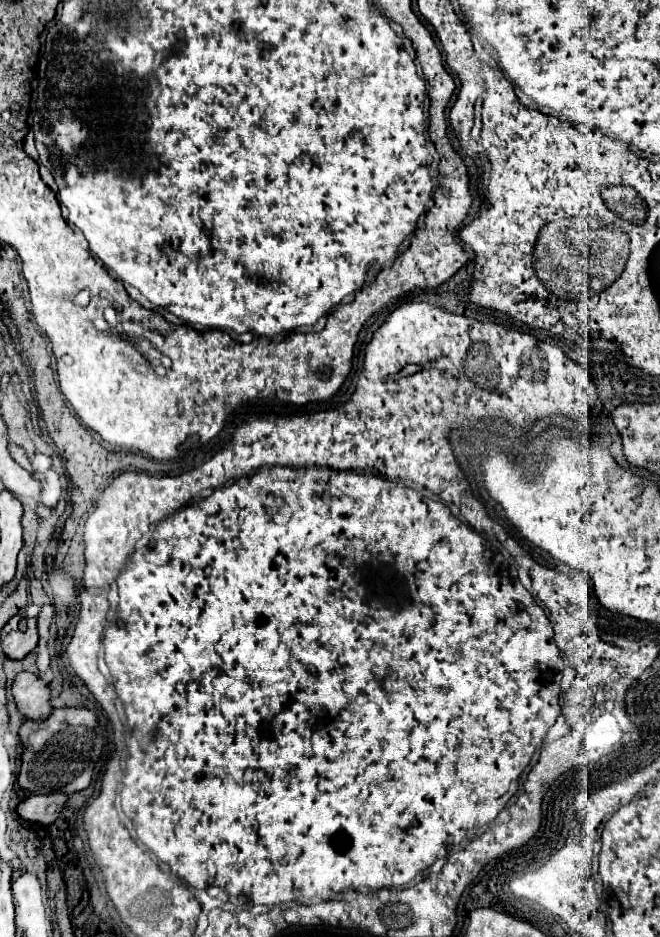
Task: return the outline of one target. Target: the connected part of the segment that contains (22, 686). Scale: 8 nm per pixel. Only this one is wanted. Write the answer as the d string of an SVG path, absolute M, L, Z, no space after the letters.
M28 671L20 673L12 685L12 693L18 703L18 709L24 713L26 719L44 721L50 717L50 685L44 683L38 675Z

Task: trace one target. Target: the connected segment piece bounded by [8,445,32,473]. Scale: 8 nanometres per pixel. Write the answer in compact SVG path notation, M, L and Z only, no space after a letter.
M8 445L8 451L12 453L12 459L14 459L14 461L20 461L20 467L24 467L26 471L32 473L32 465L30 465L30 461L28 461L28 457L26 457L26 453L24 453L22 447L18 447L18 445Z

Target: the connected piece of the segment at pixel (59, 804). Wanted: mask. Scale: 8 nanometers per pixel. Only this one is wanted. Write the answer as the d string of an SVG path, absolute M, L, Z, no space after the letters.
M64 793L30 795L28 799L24 799L18 805L18 815L26 821L52 825L60 817L66 801L68 801L68 795L64 795Z

